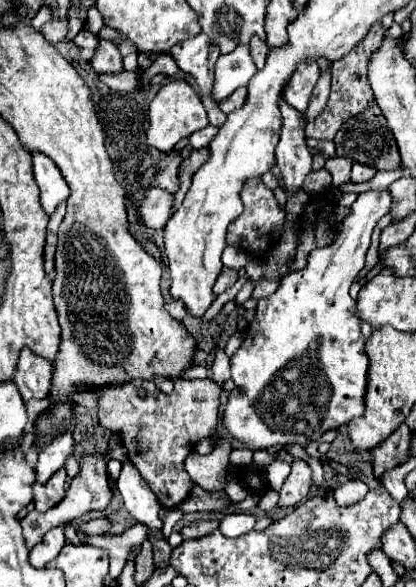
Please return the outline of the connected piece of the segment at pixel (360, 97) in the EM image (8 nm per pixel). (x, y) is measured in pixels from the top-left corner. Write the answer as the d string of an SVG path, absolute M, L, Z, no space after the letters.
M375 22L367 36L341 60L333 62L331 66L331 72L333 72L333 82L331 82L331 96L329 96L329 102L325 106L325 110L307 124L305 128L305 134L309 138L315 138L315 140L333 140L337 130L341 128L341 122L345 118L351 118L353 114L359 114L361 110L365 110L365 106L369 106L369 102L373 102L373 92L371 92L371 86L367 82L367 62L369 62L369 54L373 50L377 50L377 46L381 46L381 38L385 36L385 28L381 26L381 22Z

